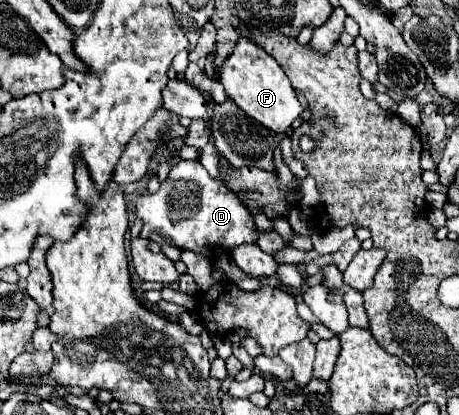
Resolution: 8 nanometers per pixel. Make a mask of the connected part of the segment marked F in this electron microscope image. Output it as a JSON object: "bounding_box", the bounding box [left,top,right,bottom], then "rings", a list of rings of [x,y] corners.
{"bounding_box":[220,36,304,134],"rings":[[[242,36],[224,66],[220,68],[220,82],[226,90],[226,94],[256,122],[266,126],[268,130],[280,134],[290,128],[290,124],[300,116],[304,110],[298,102],[294,88],[284,74],[282,66],[268,54],[264,48],[254,44],[250,38]]]}

